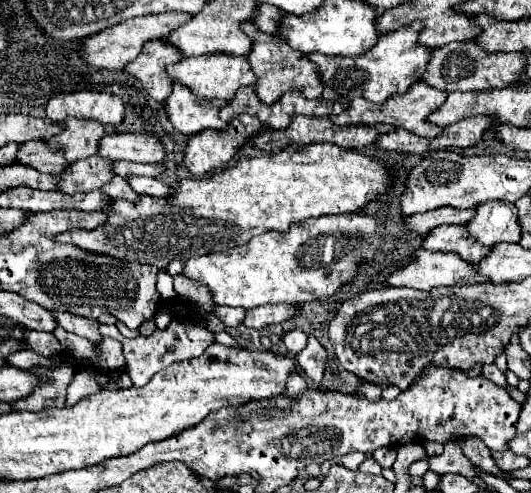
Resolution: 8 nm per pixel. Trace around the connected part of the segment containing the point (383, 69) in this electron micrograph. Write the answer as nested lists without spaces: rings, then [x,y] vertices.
[[[409,24],[403,26],[391,34],[383,34],[377,44],[367,50],[361,56],[353,58],[343,58],[343,56],[323,56],[319,52],[315,54],[305,54],[307,60],[315,62],[319,66],[319,76],[323,84],[323,98],[331,102],[351,102],[357,96],[363,96],[365,100],[373,104],[383,104],[391,94],[407,92],[411,84],[419,80],[419,76],[425,72],[427,60],[431,50],[423,48],[417,44],[417,34],[419,34],[421,24]]]

